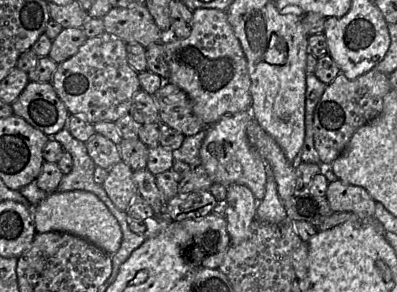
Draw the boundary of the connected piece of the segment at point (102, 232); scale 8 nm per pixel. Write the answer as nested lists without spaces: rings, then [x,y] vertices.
[[[84,190],[53,192],[39,204],[32,206],[32,217],[37,233],[66,232],[84,238],[110,255],[118,251],[122,231],[117,219],[93,193]]]

